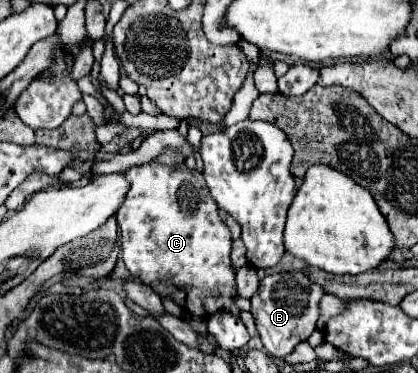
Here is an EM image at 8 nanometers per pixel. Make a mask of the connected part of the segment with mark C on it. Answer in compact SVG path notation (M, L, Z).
M151 161L149 165L131 167L129 171L125 171L125 177L131 181L131 189L117 213L117 221L121 229L121 259L127 271L141 279L145 285L153 287L159 297L173 299L191 315L203 319L221 311L239 315L241 309L233 301L233 297L237 295L237 287L235 269L231 267L231 233L221 221L217 203L209 195L207 183L201 173L189 171L185 165L179 165L179 169L171 169L167 165Z

